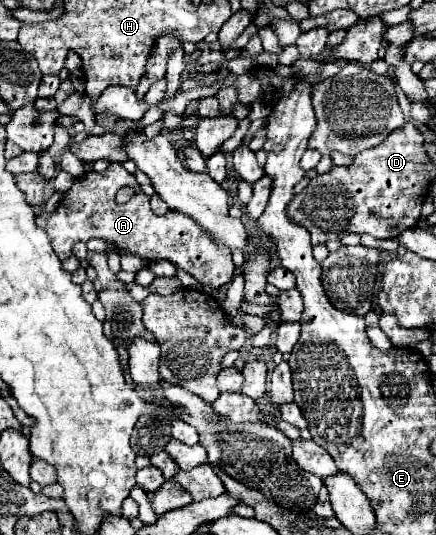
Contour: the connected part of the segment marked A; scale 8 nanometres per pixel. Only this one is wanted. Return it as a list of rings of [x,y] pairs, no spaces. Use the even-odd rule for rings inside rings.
[[[111,163],[101,173],[89,171],[79,179],[75,179],[73,187],[65,191],[57,209],[53,213],[37,215],[35,223],[47,231],[49,241],[61,261],[65,261],[71,255],[71,247],[77,241],[89,241],[97,237],[107,241],[119,251],[139,255],[147,261],[167,259],[179,265],[179,269],[193,275],[201,285],[213,289],[227,285],[235,273],[231,251],[227,251],[227,247],[219,249],[213,243],[213,239],[203,229],[199,229],[199,225],[191,217],[179,211],[169,211],[167,215],[155,215],[149,207],[149,197],[143,193],[135,175],[125,171],[121,163]],[[123,185],[135,189],[135,195],[127,205],[119,205],[115,201],[115,195]]]

